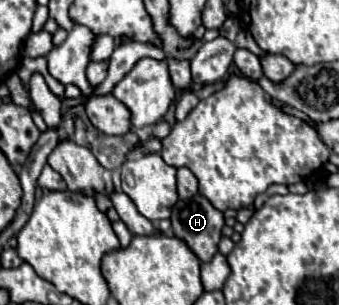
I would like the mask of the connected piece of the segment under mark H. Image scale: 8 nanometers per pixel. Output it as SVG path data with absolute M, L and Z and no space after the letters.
M194 195L192 199L178 201L172 209L170 221L174 235L184 239L200 261L208 263L218 253L224 217L206 197Z

